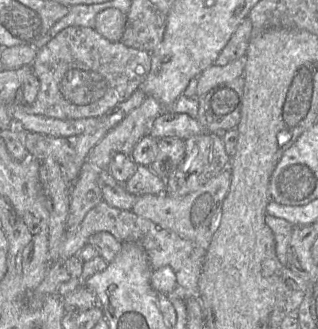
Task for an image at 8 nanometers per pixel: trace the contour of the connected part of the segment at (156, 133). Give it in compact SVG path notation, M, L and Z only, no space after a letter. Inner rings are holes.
M164 110L153 120L147 134L157 139L178 137L186 140L205 132L199 121L188 114Z

